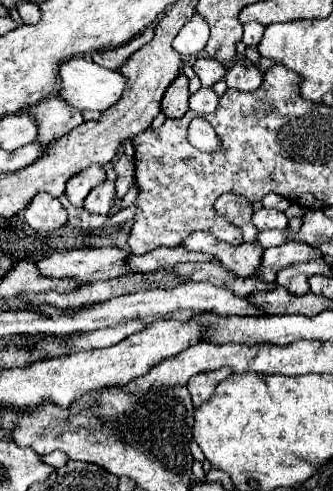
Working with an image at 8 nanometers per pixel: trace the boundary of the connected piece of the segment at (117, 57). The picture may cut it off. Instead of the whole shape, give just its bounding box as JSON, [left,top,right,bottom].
[93,27,153,69]

